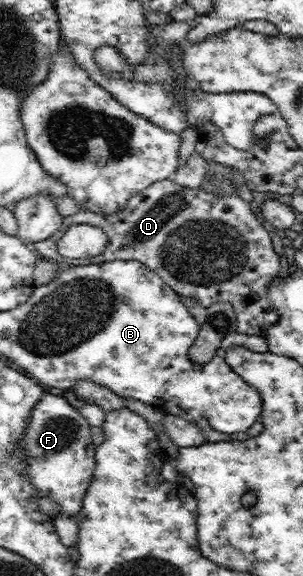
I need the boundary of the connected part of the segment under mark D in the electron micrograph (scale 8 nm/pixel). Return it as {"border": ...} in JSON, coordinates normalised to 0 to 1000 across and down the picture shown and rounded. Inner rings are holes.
{"border":[[[571,309],[521,313],[459,337],[432,340],[413,361],[380,372],[347,373],[264,361],[248,372],[211,377],[198,398],[162,413],[112,420],[112,431],[145,448],[195,455],[201,469],[224,467],[244,458],[274,462],[300,455],[333,458],[386,450],[455,451],[525,476],[538,490],[584,510],[650,517],[677,535],[706,524],[756,523],[785,552],[782,576],[795,580],[878,587],[881,569],[917,554],[917,543],[898,535],[884,519],[884,500],[917,486],[914,474],[927,467],[927,455],[894,424],[891,405],[868,394],[855,378],[842,377],[822,352],[795,345],[782,335],[729,339],[729,335],[677,332],[673,323],[657,328],[597,323]],[[248,389],[314,391],[320,396],[337,396],[353,408],[353,427],[310,444],[307,451],[300,446],[231,450],[191,439],[195,415]]]}

